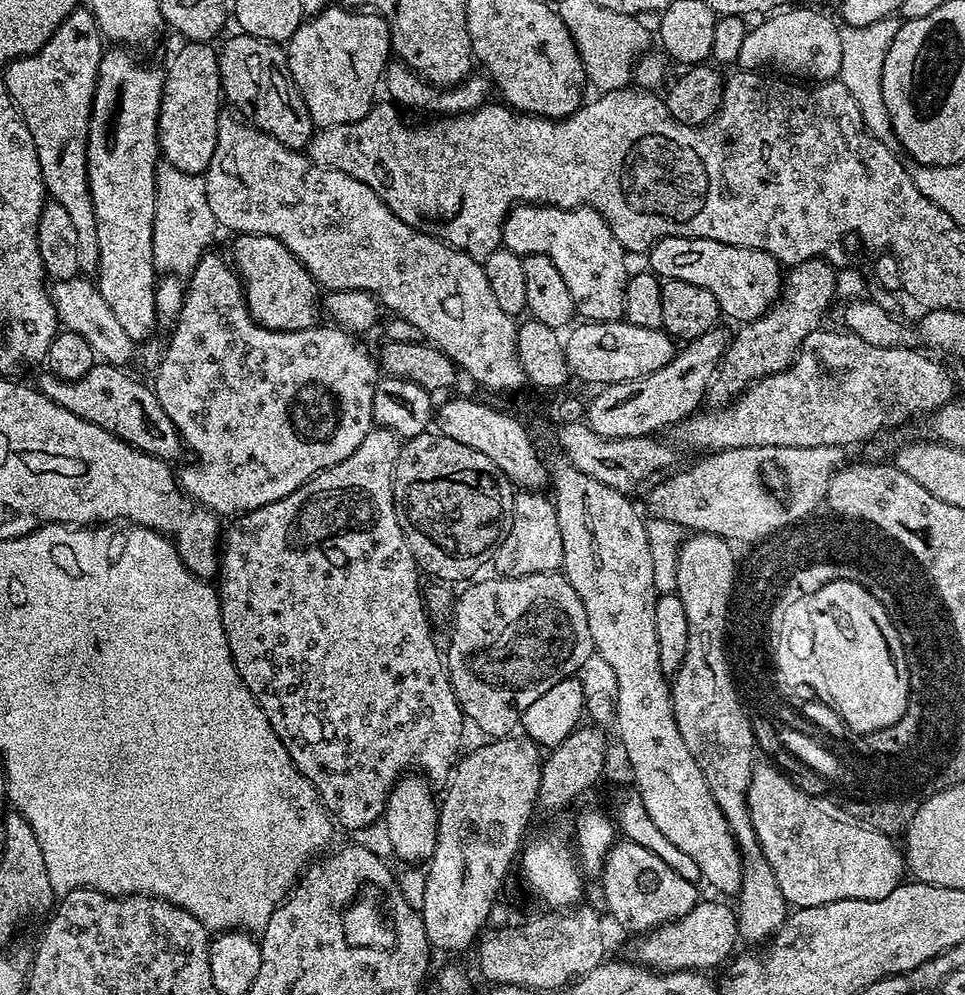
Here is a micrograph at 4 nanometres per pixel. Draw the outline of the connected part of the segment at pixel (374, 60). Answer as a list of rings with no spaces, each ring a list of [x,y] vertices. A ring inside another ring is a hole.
[[[343,6],[323,8],[317,16],[309,16],[286,42],[288,69],[297,90],[306,102],[313,125],[317,129],[358,122],[366,118],[377,99],[376,87],[381,87],[382,77],[390,63],[392,35],[388,23],[371,10],[353,10]]]

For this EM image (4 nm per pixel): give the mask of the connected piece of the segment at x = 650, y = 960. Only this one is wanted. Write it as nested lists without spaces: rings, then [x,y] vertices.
[[[701,899],[690,910],[690,914],[659,924],[649,932],[633,935],[629,939],[632,941],[628,944],[627,959],[654,972],[712,970],[708,968],[716,968],[720,963],[723,965],[737,951],[738,937],[737,913],[716,900]]]

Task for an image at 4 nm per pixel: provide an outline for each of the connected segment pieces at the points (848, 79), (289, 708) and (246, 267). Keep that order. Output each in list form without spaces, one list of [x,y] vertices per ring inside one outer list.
[[[899,15],[887,16],[870,26],[844,26],[840,28],[842,38],[842,66],[839,81],[854,94],[854,102],[858,102],[858,110],[862,114],[862,122],[873,140],[891,145],[892,123],[890,114],[886,114],[886,102],[882,102],[882,66],[886,62],[886,50],[890,50],[890,42],[894,42],[894,34],[898,34],[902,23]]]
[[[373,427],[366,434],[362,446],[342,462],[311,476],[294,494],[278,502],[270,502],[253,512],[245,512],[231,521],[232,529],[227,529],[222,540],[222,555],[218,569],[218,591],[222,626],[234,658],[234,666],[246,682],[250,694],[259,702],[262,714],[270,722],[274,734],[286,746],[294,766],[313,786],[320,800],[334,817],[335,823],[344,828],[368,828],[384,815],[388,795],[401,776],[415,770],[429,781],[447,781],[451,777],[458,757],[460,743],[464,740],[466,717],[460,709],[452,679],[448,676],[448,665],[442,655],[442,648],[432,637],[430,613],[426,607],[426,596],[420,593],[422,573],[416,566],[416,559],[402,534],[394,502],[394,466],[400,453],[402,440],[389,428]]]
[[[240,234],[232,244],[231,263],[234,265],[240,283],[244,285],[244,300],[248,304],[248,313],[261,328],[269,328],[271,332],[306,332],[317,327],[316,319],[322,316],[322,289],[316,279],[304,269],[302,262],[278,242],[278,238],[269,236],[249,236]]]

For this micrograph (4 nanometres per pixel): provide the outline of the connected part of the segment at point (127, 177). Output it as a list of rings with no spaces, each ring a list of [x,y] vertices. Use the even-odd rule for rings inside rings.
[[[112,46],[105,51],[102,62],[98,66],[98,78],[96,79],[96,89],[92,99],[92,113],[90,114],[90,126],[88,127],[88,189],[92,194],[94,202],[94,218],[98,226],[98,266],[94,273],[94,283],[96,289],[106,298],[106,303],[110,305],[110,310],[121,324],[122,330],[130,334],[130,338],[137,342],[148,340],[156,332],[158,317],[156,314],[156,281],[158,273],[154,263],[154,202],[156,201],[156,187],[154,178],[156,177],[156,165],[161,159],[160,139],[158,138],[158,114],[160,113],[160,103],[162,102],[162,90],[164,89],[164,72],[156,68],[143,68],[132,56],[133,53],[124,46]]]

